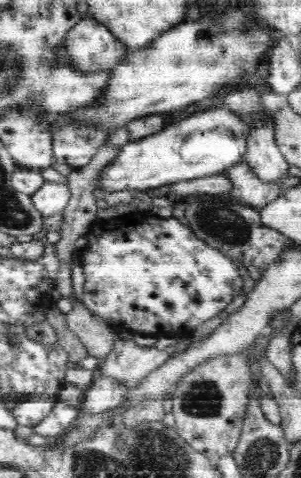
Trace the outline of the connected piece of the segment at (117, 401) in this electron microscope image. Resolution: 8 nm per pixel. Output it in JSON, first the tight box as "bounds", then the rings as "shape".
{"bounds":[79,377,126,416],"shape":[[[97,377],[84,390],[79,415],[99,416],[100,414],[112,413],[126,401],[126,395],[126,388],[122,384],[112,379]]]}

